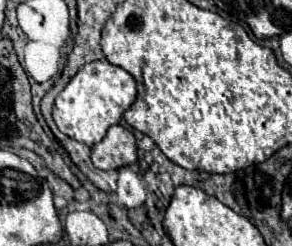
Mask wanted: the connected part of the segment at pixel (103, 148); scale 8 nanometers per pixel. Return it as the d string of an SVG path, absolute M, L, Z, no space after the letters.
M116 123L108 129L106 137L92 147L92 163L98 169L118 169L136 161L136 139L132 131Z

